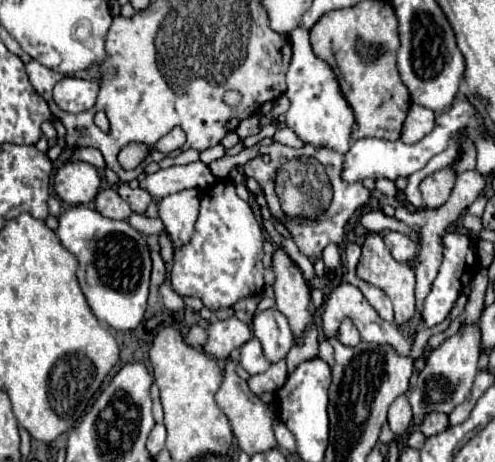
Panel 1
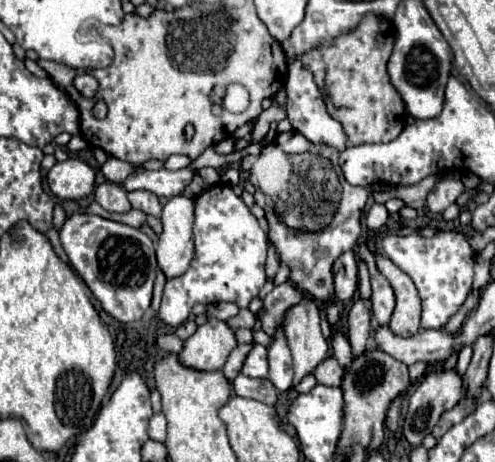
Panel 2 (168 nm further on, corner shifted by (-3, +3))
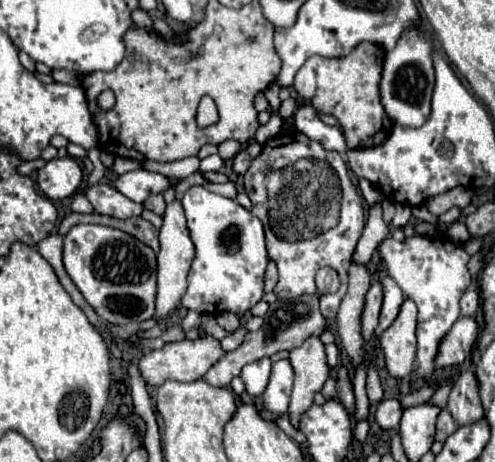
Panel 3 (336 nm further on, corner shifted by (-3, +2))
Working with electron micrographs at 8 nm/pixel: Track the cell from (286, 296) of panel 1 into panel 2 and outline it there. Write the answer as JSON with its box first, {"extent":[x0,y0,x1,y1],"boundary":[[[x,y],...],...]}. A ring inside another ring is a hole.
{"extent":[283,298,329,386],"boundary":[[[313,298],[299,302],[291,314],[287,314],[287,326],[283,326],[287,346],[293,354],[293,386],[329,356],[329,344],[321,332],[319,304]]]}

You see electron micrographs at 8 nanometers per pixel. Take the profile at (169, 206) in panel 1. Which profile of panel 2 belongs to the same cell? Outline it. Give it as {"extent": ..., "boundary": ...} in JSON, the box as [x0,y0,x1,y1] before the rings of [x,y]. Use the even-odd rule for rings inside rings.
{"extent":[157,196,193,280],"boundary":[[[173,196],[161,214],[163,232],[157,244],[157,264],[167,280],[181,276],[193,258],[193,200]]]}

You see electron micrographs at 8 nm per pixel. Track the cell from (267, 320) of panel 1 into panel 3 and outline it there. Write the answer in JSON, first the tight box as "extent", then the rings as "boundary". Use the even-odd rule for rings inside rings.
{"extent":[263,359,293,415],"boundary":[[[281,359],[281,361],[273,363],[269,385],[263,393],[265,409],[279,413],[279,415],[287,413],[291,387],[293,387],[293,367],[291,367],[289,359]]]}

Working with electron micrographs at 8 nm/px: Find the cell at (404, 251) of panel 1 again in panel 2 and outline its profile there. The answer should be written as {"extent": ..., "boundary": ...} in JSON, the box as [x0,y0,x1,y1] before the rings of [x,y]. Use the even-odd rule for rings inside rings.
{"extent":[383,232,475,328],"boundary":[[[437,232],[431,238],[421,234],[387,234],[383,238],[383,254],[417,286],[423,304],[421,328],[443,328],[471,290],[475,252],[467,244],[467,238],[461,232]]]}

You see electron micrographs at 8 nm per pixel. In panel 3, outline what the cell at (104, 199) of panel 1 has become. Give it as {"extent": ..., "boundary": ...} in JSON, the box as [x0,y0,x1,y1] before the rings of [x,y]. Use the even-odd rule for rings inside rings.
{"extent":[85,183,143,219],"boundary":[[[97,183],[89,187],[85,193],[89,203],[93,205],[95,213],[101,215],[111,215],[117,219],[129,219],[129,217],[139,217],[143,213],[143,205],[127,199],[123,193],[115,191],[113,185],[107,183]]]}

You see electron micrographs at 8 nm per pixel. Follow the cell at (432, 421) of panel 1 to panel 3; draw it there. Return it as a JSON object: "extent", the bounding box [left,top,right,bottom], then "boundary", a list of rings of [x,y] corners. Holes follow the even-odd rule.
{"extent":[435,409,457,441],"boundary":[[[443,409],[441,413],[439,413],[439,417],[437,417],[437,435],[435,435],[435,441],[445,441],[451,433],[455,433],[457,431],[457,423],[455,423],[455,419],[451,417],[451,413],[447,411],[447,409]]]}

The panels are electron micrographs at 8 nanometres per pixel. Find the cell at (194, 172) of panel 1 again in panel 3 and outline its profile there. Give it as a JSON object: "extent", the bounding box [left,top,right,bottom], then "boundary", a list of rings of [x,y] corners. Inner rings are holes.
{"extent":[115,169,171,203],"boundary":[[[147,169],[129,171],[125,175],[119,175],[115,181],[115,189],[137,203],[143,203],[149,193],[163,193],[169,187],[171,187],[169,177],[161,173],[151,173]]]}

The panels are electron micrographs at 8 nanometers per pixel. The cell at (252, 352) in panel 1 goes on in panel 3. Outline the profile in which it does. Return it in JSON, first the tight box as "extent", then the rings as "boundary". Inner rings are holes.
{"extent":[241,357,271,395],"boundary":[[[267,357],[245,365],[243,371],[241,371],[241,379],[247,387],[247,393],[249,395],[261,395],[267,387],[269,373],[271,373],[271,361]]]}

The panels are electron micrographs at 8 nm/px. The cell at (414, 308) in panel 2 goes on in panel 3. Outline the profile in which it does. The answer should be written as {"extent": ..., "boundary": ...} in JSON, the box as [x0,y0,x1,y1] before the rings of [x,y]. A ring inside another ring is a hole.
{"extent":[379,297,417,377],"boundary":[[[405,297],[397,319],[379,337],[387,369],[393,377],[405,377],[413,371],[417,351],[415,327],[417,327],[417,307],[415,303],[411,303],[411,299]]]}

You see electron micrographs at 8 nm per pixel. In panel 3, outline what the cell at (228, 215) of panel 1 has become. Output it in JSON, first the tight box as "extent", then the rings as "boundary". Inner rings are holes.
{"extent":[179,187,269,315],"boundary":[[[191,187],[185,193],[185,197],[181,199],[181,203],[183,203],[183,209],[187,215],[187,227],[191,231],[191,239],[195,243],[197,255],[193,259],[193,265],[191,265],[191,271],[187,277],[189,287],[187,287],[179,307],[193,309],[193,311],[207,313],[207,315],[221,315],[225,311],[241,315],[241,313],[249,311],[263,297],[263,273],[265,273],[265,267],[269,261],[261,221],[251,211],[241,207],[237,201],[217,195],[217,193],[211,193],[205,187]]]}

